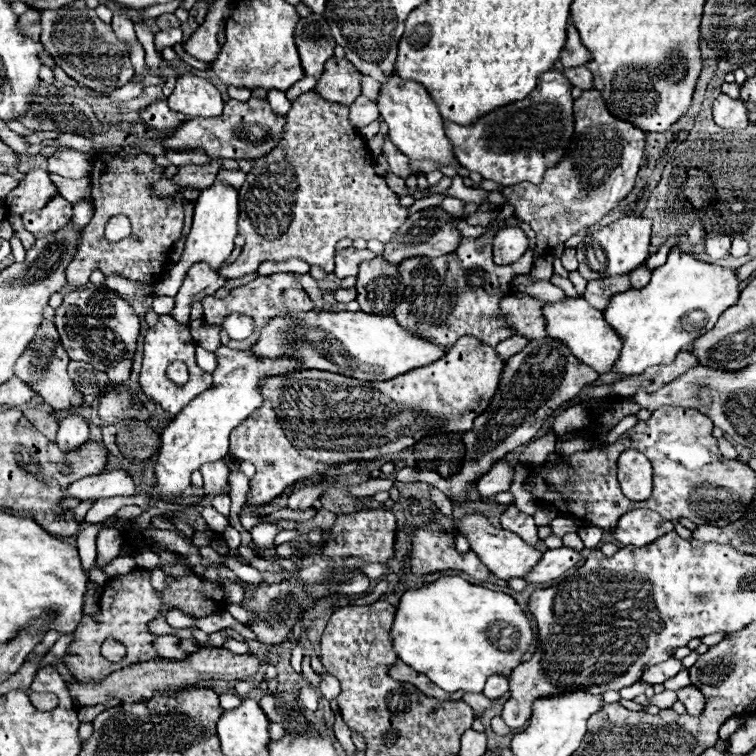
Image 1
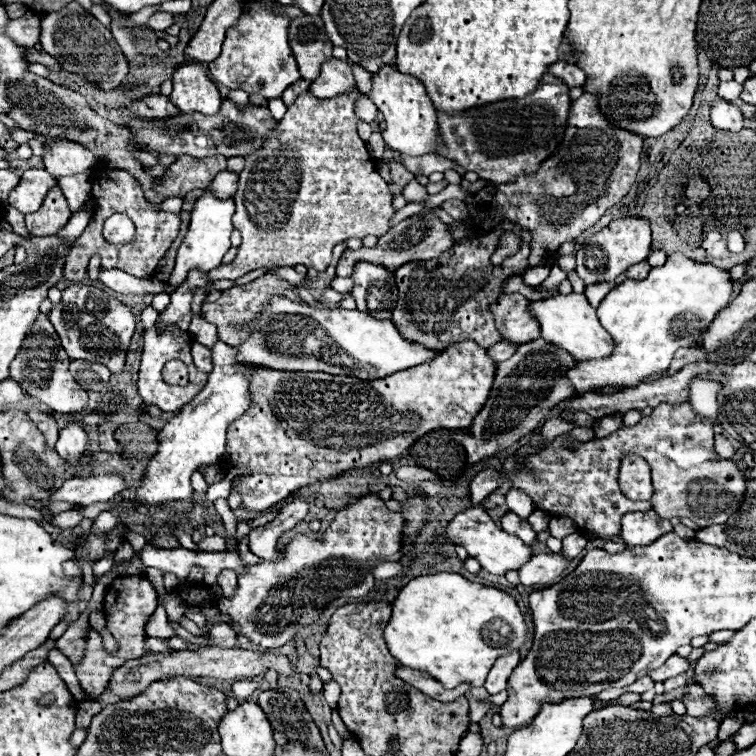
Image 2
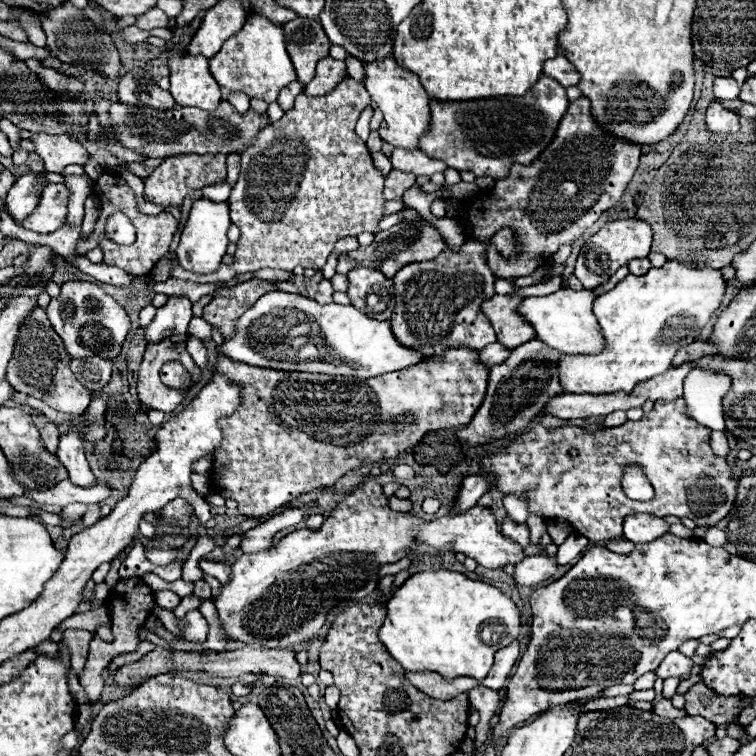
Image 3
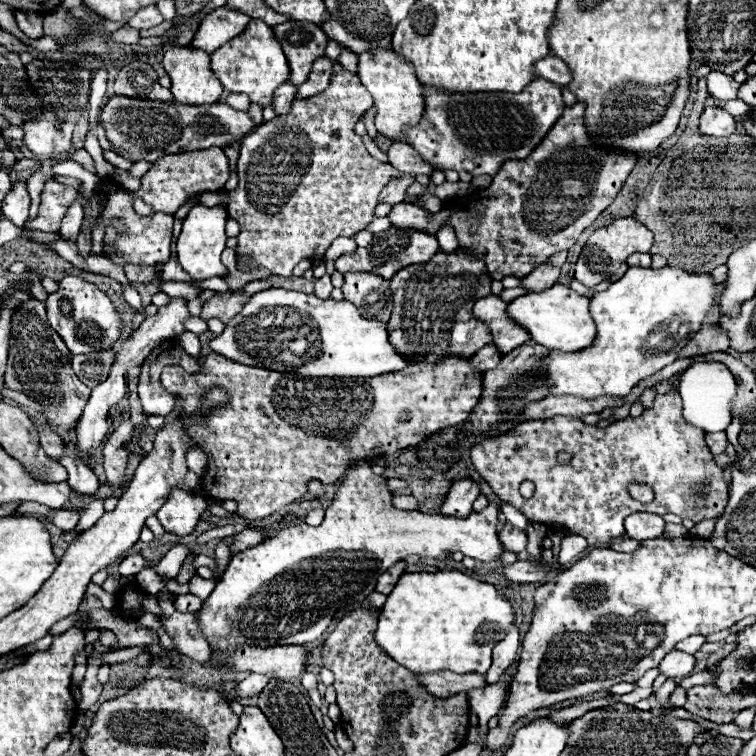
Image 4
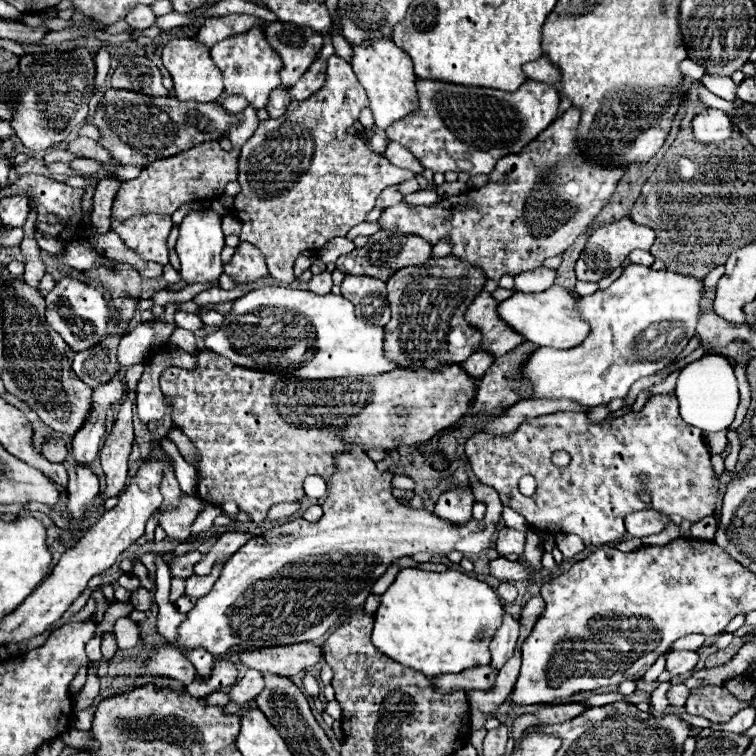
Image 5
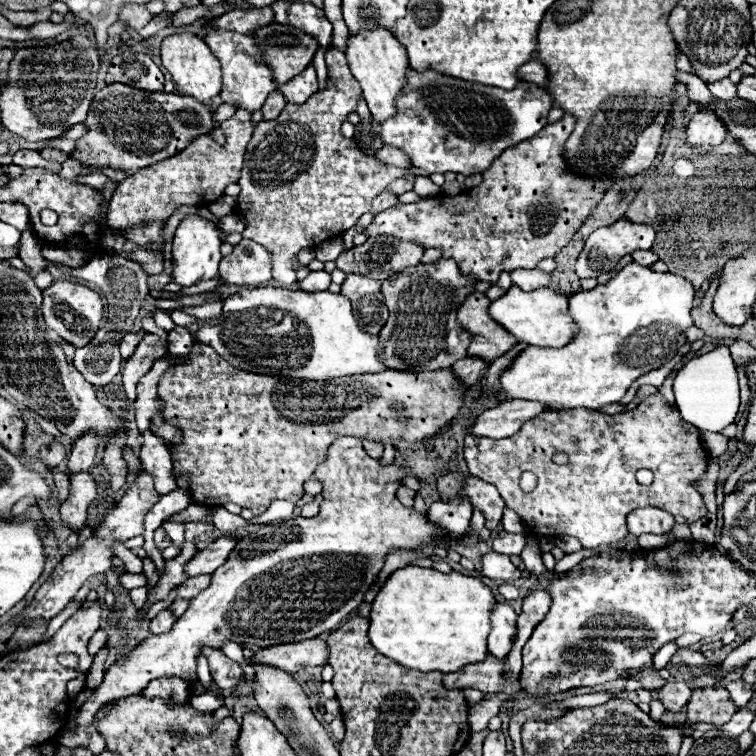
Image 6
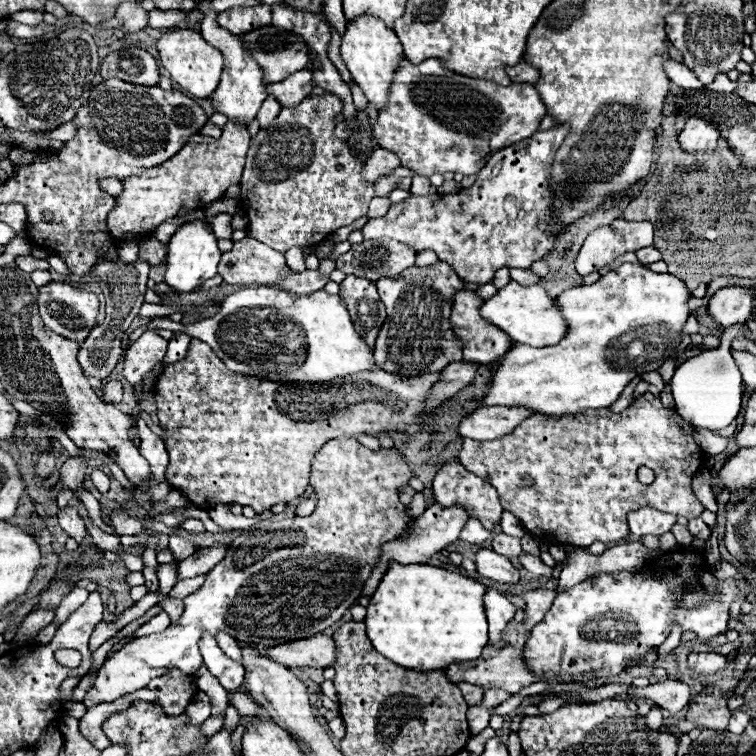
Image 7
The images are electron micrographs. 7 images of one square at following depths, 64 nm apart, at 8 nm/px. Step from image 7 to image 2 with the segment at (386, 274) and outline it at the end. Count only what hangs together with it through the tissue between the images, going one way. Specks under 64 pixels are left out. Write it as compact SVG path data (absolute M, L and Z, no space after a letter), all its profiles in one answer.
M424 212L422 216L410 216L396 224L386 236L378 240L376 248L360 248L360 250L346 250L336 266L336 276L352 276L352 270L358 262L372 262L372 264L384 264L388 270L396 270L406 262L412 260L432 260L438 258L444 250L450 250L454 246L454 238L448 230L448 224L444 224L434 212Z

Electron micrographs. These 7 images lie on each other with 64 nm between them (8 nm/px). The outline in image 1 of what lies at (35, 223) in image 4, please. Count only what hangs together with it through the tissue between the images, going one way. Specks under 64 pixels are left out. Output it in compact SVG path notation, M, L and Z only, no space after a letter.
M54 196L42 210L22 214L24 228L36 238L44 238L72 220L72 204L62 196Z

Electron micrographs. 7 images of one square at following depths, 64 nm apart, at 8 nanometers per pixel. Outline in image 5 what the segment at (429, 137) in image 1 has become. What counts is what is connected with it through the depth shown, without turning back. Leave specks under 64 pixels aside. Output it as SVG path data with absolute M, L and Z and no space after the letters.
M380 38L374 40L370 46L364 44L354 46L352 68L360 84L368 92L370 108L374 112L374 120L380 130L386 130L392 122L398 122L400 118L406 118L412 110L416 110L416 76L412 60L392 40Z

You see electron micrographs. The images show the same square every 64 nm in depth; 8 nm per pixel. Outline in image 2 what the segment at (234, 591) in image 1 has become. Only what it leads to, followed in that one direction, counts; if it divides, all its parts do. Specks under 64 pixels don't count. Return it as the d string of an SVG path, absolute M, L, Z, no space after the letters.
M222 570L220 574L218 574L218 586L222 588L222 592L224 592L224 596L230 596L234 590L236 590L236 574L232 572L232 570Z

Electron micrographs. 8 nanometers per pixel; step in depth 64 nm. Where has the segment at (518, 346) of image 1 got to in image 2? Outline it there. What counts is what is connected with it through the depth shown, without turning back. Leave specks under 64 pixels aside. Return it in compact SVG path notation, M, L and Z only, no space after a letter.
M500 342L500 344L496 344L494 348L488 348L488 354L490 354L490 358L492 358L494 362L502 362L502 360L510 358L510 356L514 354L514 350L516 350L514 342Z

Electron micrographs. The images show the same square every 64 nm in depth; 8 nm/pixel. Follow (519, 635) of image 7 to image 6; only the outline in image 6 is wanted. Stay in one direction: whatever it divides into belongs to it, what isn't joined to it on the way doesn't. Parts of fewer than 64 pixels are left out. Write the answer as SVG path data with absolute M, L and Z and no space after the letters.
M488 656L484 662L478 664L468 664L460 668L458 672L450 672L442 676L444 688L448 690L464 690L464 688L474 688L484 694L490 692L506 692L514 694L520 692L520 680L514 680L510 684L504 682L502 678L502 664L494 656Z

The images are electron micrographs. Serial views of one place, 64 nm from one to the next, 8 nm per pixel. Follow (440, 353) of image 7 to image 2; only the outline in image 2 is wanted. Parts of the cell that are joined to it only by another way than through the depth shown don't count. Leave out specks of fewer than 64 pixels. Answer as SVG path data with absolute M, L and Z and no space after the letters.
M504 220L484 236L466 238L454 244L452 250L446 250L438 260L408 262L408 266L400 266L400 270L394 272L400 294L392 312L392 322L404 338L420 342L436 352L442 352L460 340L476 340L482 348L490 348L504 340L504 336L496 330L490 304L502 296L502 284L510 276L524 274L528 268L526 260L504 260L502 266L492 266L490 256L504 232L520 234L522 230L518 230L514 222Z

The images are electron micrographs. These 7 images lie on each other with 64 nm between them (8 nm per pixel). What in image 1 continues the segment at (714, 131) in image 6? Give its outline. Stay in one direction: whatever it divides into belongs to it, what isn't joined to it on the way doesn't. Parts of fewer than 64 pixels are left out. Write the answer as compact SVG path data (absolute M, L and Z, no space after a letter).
M720 94L714 100L714 122L720 128L742 130L750 124L748 108L744 102L740 102L740 98L730 98L726 94Z

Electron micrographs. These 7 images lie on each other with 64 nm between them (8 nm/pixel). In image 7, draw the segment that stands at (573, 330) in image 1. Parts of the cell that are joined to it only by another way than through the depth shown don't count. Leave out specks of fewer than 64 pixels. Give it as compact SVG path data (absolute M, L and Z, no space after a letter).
M510 280L506 288L500 288L496 296L492 296L490 300L484 302L484 306L480 308L480 314L488 322L492 322L500 330L504 330L514 342L528 344L534 348L554 346L566 334L566 322L564 322L564 316L560 314L556 298L550 298L548 292L538 284L524 288L524 286L516 284L514 280Z

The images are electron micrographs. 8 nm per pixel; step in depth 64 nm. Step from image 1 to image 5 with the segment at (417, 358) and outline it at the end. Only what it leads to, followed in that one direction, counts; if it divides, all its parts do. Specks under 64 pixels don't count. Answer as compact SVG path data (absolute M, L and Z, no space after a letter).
M282 286L258 288L236 298L228 324L206 336L204 342L208 350L252 370L286 374L308 366L310 380L376 376L398 368L384 356L384 330L358 318L350 300Z

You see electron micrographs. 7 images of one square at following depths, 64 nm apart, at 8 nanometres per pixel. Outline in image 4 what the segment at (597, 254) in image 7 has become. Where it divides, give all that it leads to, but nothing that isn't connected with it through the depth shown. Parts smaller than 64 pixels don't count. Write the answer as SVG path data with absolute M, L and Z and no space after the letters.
M634 218L614 220L612 224L596 230L588 238L588 242L582 248L582 254L580 254L578 262L576 262L576 280L582 282L584 286L592 288L592 286L604 282L606 278L610 278L612 274L616 274L616 270L620 268L620 264L626 262L628 256L648 254L650 246L652 246L652 232L642 222L638 222Z

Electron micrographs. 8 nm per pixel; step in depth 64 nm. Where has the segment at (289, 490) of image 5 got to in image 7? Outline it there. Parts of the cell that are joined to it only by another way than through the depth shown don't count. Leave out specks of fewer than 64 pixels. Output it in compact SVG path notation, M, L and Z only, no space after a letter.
M192 338L188 354L180 362L166 366L154 388L160 426L166 430L164 444L170 454L166 478L174 488L182 490L194 506L202 506L204 510L210 510L216 504L238 502L242 506L252 506L256 514L262 514L276 502L294 502L304 494L312 458L324 442L346 434L378 436L380 432L422 432L424 422L436 414L436 408L426 410L426 400L430 396L430 388L438 380L440 374L404 378L402 374L372 370L330 382L284 382L282 400L282 382L232 374L232 370L228 370L224 362L212 354L208 344Z

